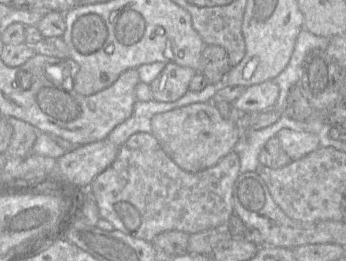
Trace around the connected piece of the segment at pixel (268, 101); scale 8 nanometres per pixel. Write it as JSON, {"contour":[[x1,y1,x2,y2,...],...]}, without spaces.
{"contour":[[274,80,247,87,232,103,241,113,262,112,272,108,278,98,279,87]]}

